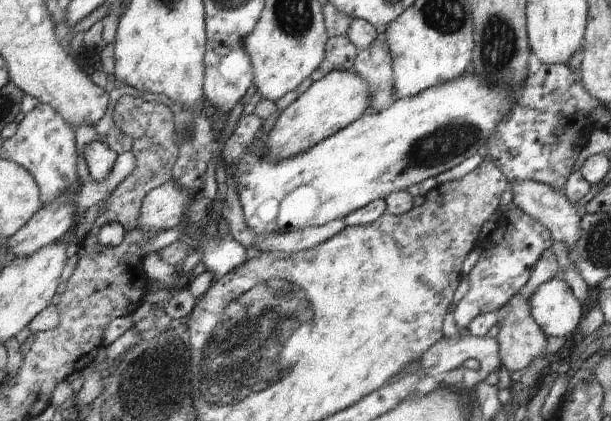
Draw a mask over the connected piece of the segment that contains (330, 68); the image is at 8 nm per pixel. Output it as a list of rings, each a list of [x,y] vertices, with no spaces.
[[[348,35],[330,37],[327,45],[325,62],[316,73],[311,77],[311,83],[323,80],[329,73],[337,71],[337,69],[345,69],[345,71],[355,70],[355,59],[360,49],[351,42]]]

